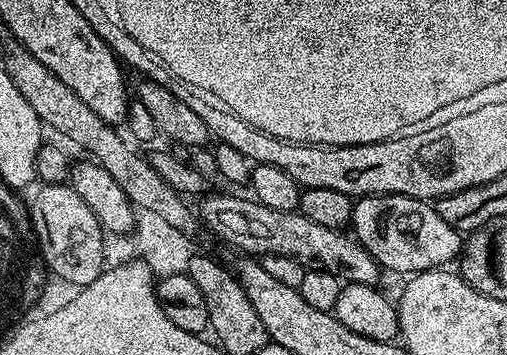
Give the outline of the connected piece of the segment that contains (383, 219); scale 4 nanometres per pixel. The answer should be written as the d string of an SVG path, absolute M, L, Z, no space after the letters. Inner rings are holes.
M364 195L361 196L353 204L352 207L352 234L359 243L364 245L364 249L372 256L372 258L378 262L379 268L385 269L386 267L390 271L399 271L402 274L402 277L409 276L411 273L417 273L420 271L432 271L435 269L445 268L447 265L450 265L450 262L457 260L462 254L462 245L464 242L463 236L459 232L452 229L452 225L448 225L448 221L444 221L444 217L440 217L437 206L431 205L430 207L425 198L417 197L412 198L407 195Z

